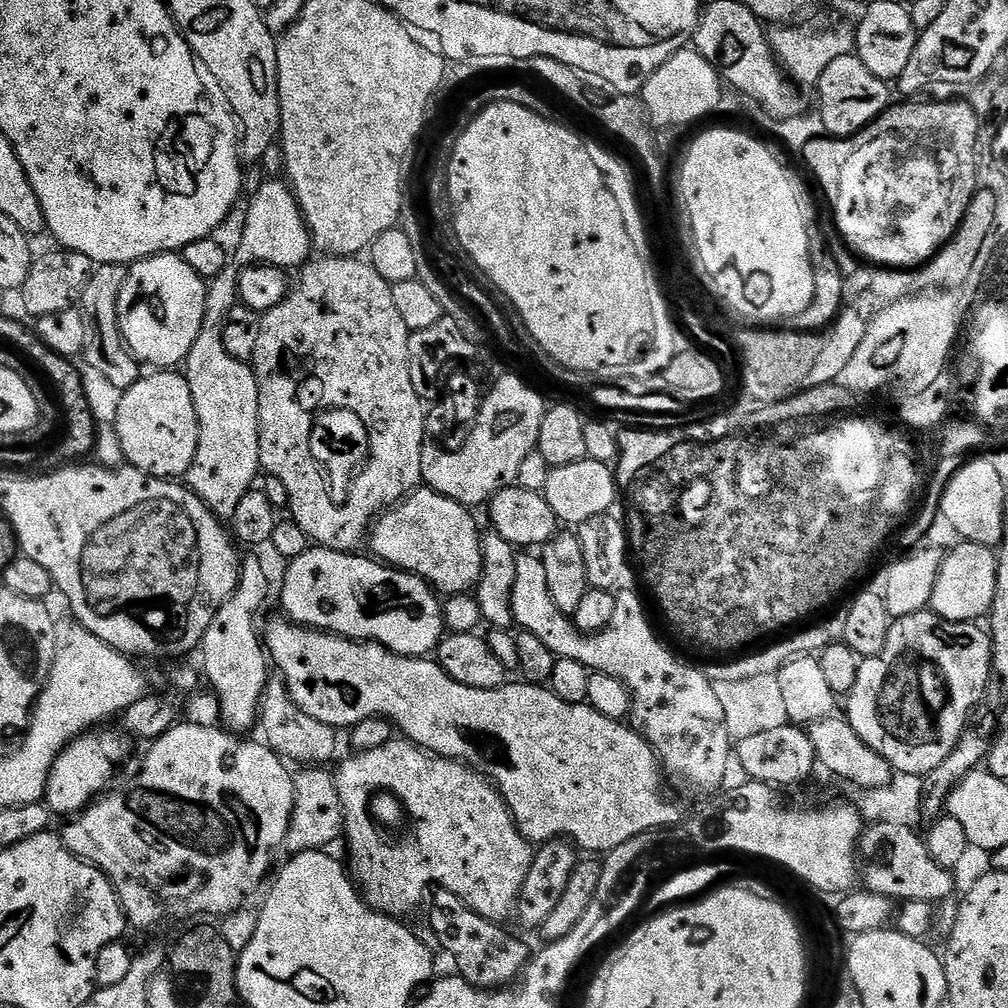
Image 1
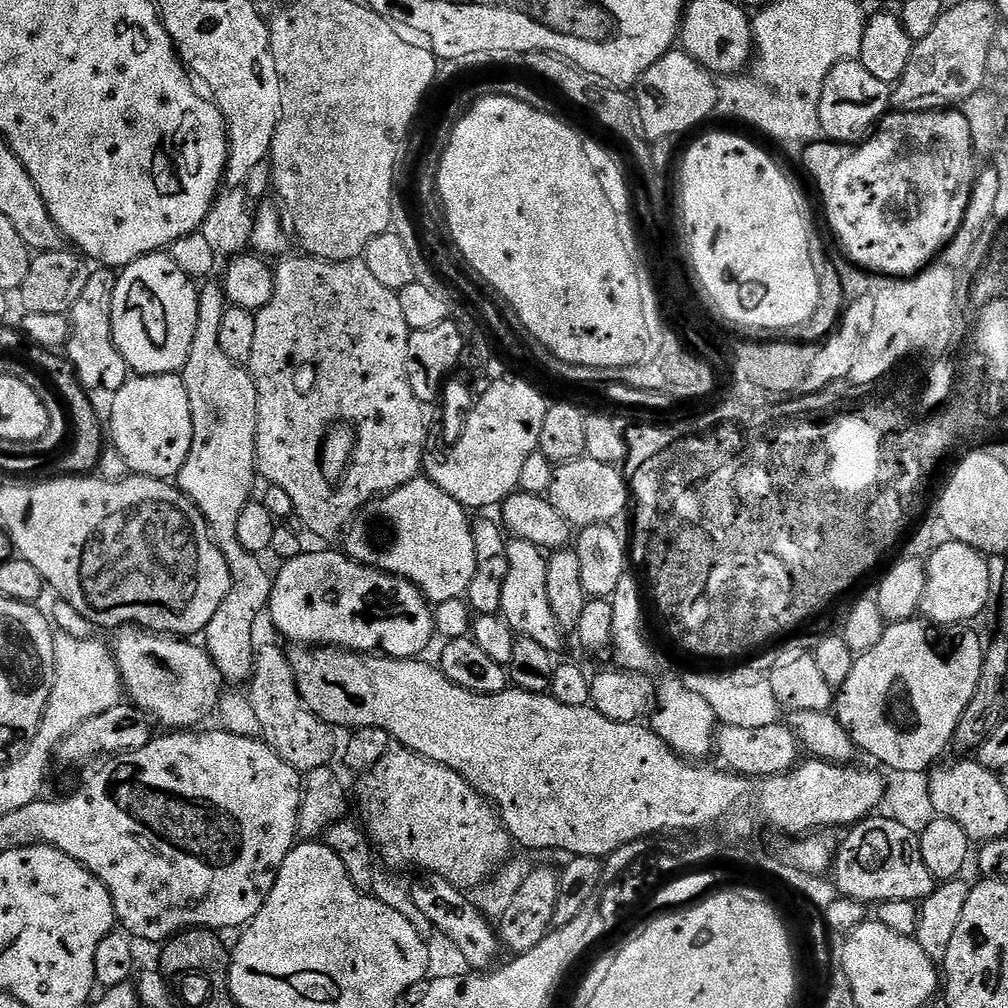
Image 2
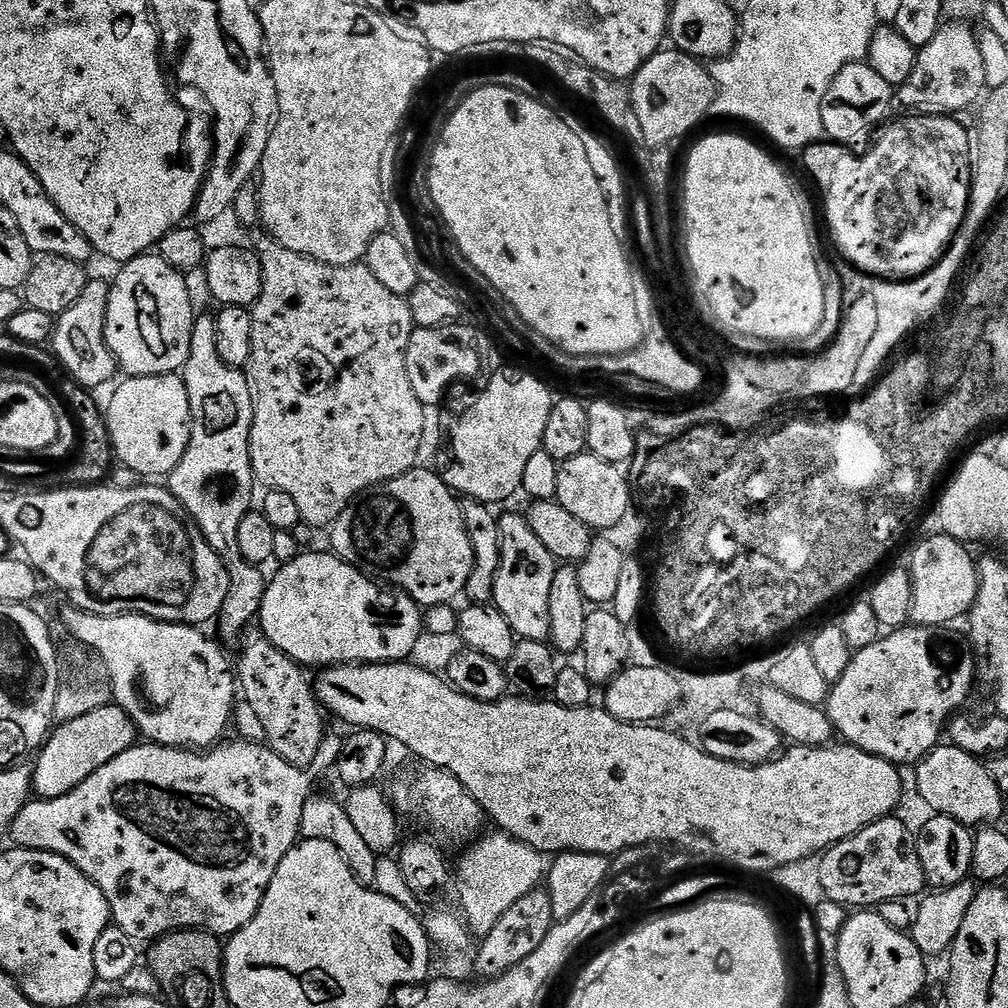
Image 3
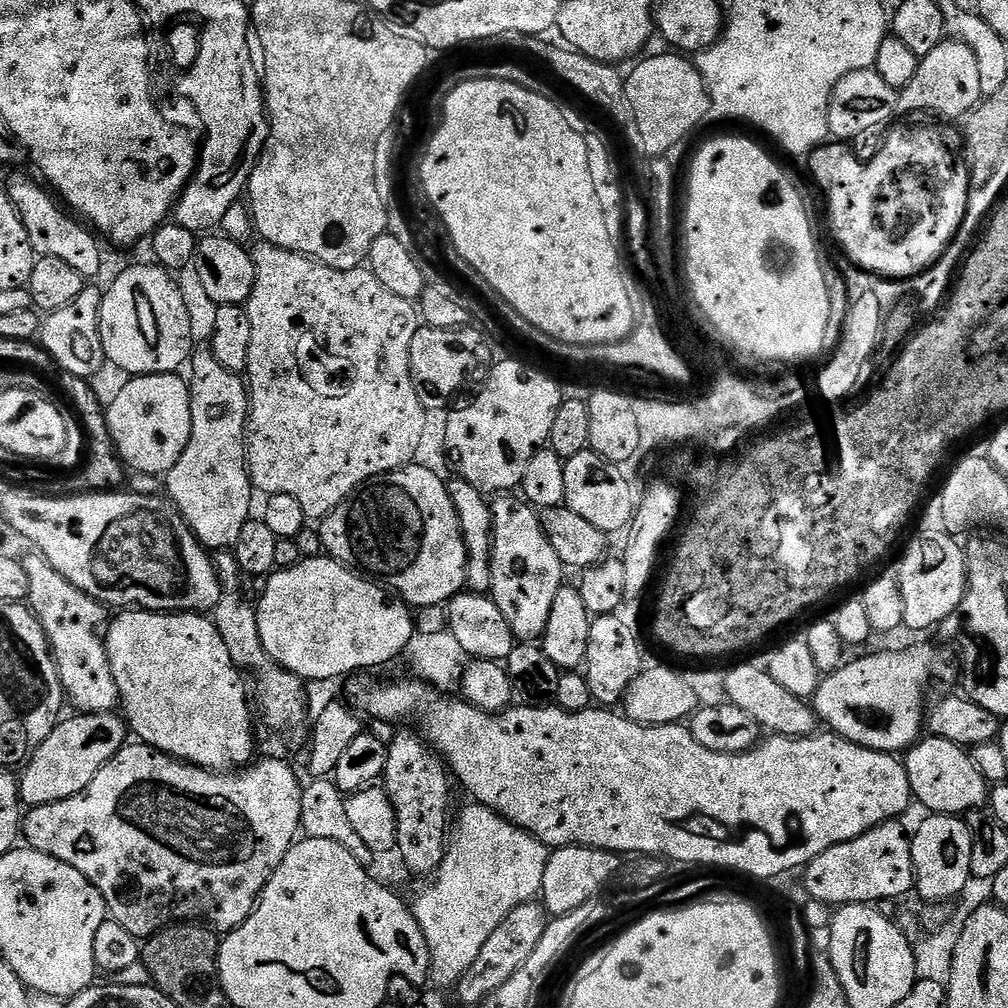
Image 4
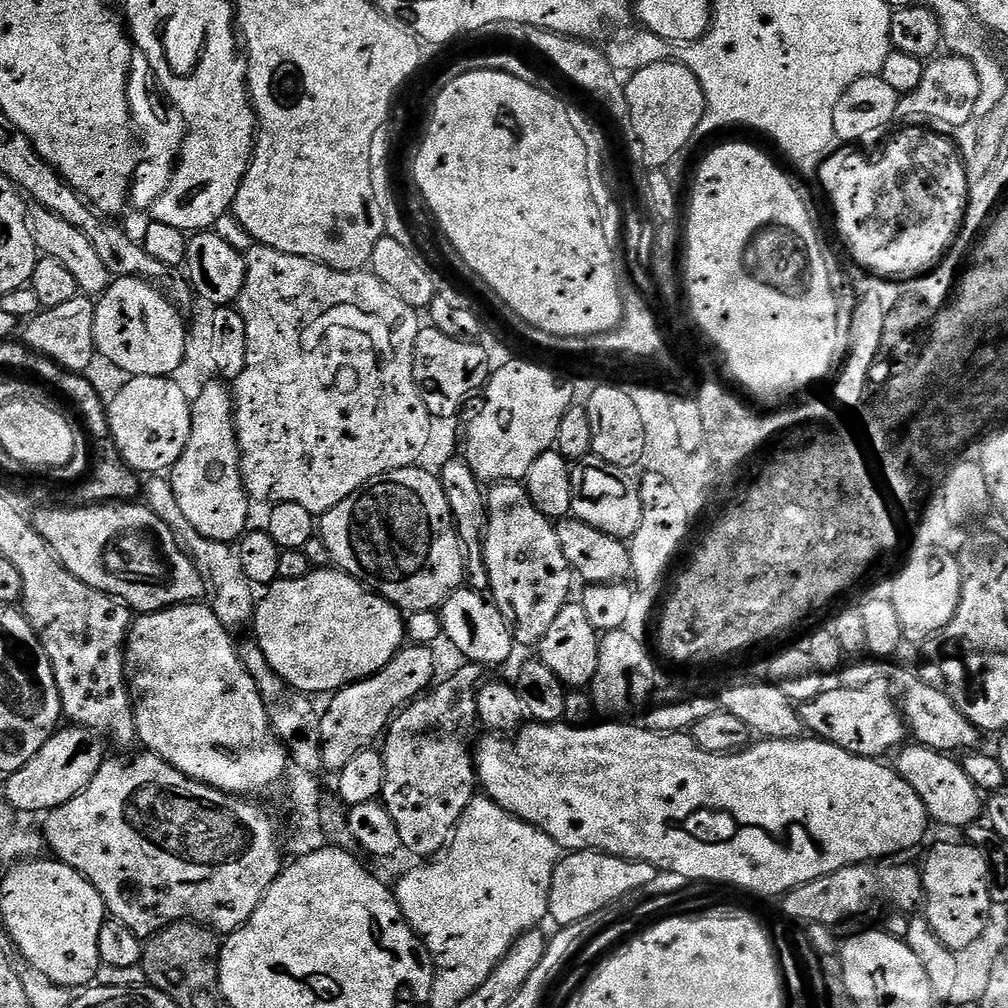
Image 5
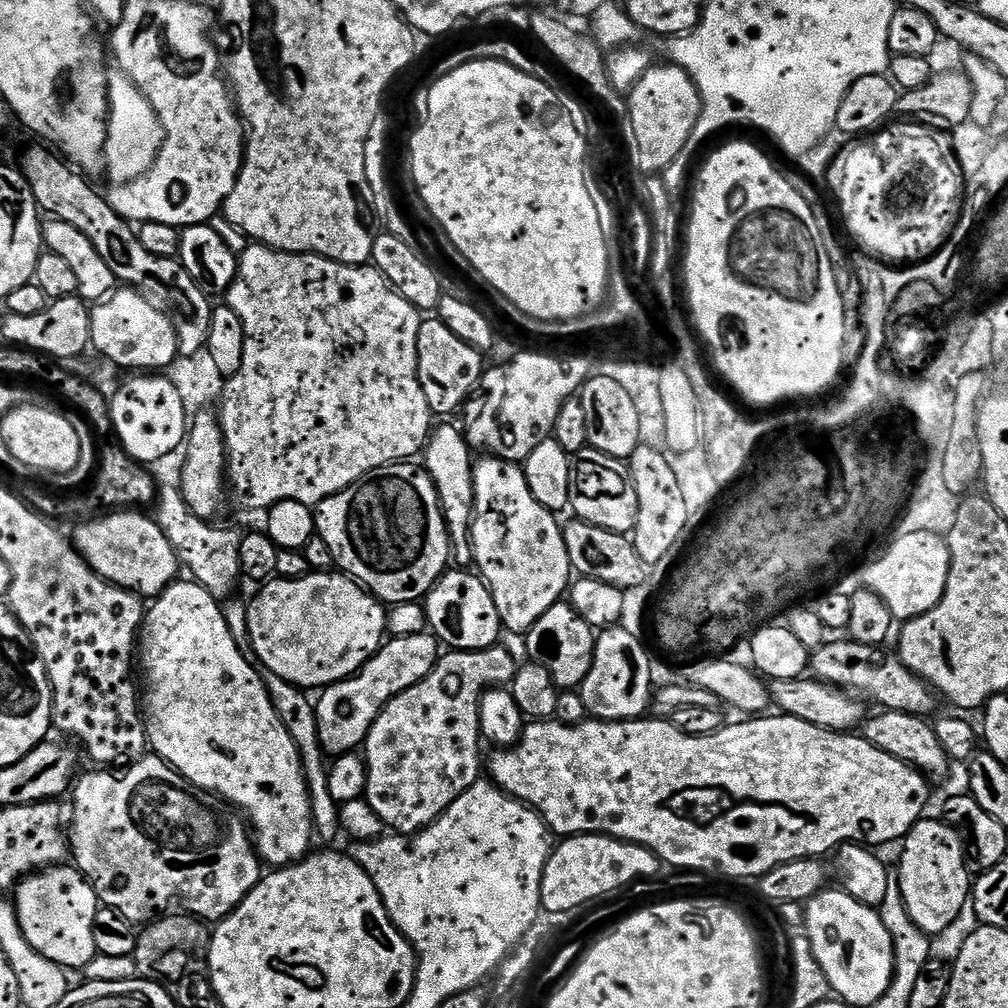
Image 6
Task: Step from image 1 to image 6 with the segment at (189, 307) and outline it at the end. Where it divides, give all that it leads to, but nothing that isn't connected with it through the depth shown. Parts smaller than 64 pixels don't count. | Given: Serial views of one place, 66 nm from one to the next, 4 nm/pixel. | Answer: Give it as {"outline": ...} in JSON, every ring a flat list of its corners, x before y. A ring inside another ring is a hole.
{"outline":[[121,287,112,293,107,300,97,303,91,309,92,342,91,347,97,348,108,360,113,360,120,368,136,368,132,370,164,370,177,360,180,347,174,326,170,318,162,310,158,310,135,288]]}

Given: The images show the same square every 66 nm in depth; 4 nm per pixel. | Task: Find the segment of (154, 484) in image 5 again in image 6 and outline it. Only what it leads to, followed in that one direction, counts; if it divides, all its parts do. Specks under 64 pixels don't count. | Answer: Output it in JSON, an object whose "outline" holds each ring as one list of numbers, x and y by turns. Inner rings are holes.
{"outline":[[159,488,156,499,158,514,155,521,160,529,166,534,167,540,176,549,176,556,181,565,191,571,191,577,197,583,203,585,213,598,219,601,229,599,238,580,242,578,241,573,241,538,243,533,232,528,212,528,209,521,197,518,197,515,189,510,184,498,178,498,180,490,172,488]]}

